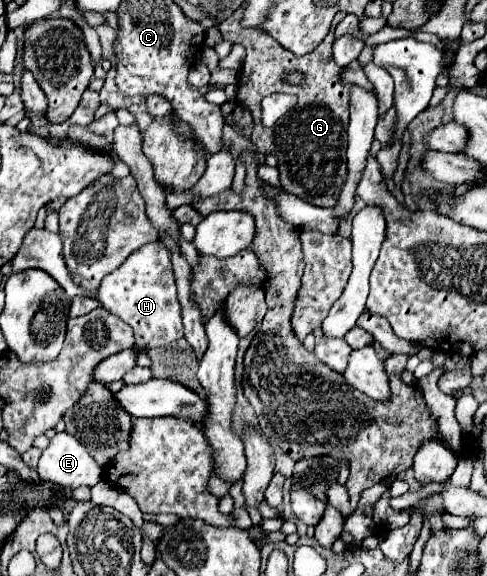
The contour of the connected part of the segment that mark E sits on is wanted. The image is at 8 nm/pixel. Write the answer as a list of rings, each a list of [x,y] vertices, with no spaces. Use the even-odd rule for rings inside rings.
[[[57,432],[51,438],[51,444],[43,450],[39,458],[37,472],[43,480],[67,488],[95,486],[103,476],[103,468],[69,432]]]

